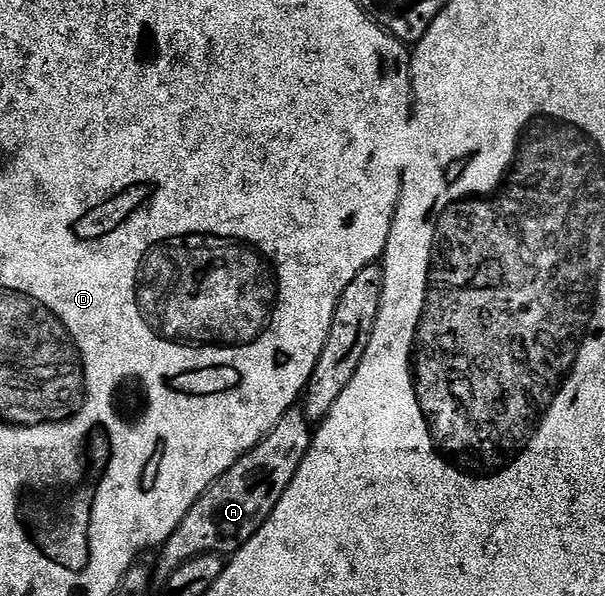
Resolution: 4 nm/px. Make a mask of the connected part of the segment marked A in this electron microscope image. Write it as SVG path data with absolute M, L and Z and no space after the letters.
M290 413L279 417L279 421L275 421L275 429L271 429L267 437L260 439L256 447L250 449L243 457L239 457L239 461L235 461L235 465L231 465L231 469L227 469L223 477L215 480L201 494L201 499L195 501L195 505L191 505L191 509L187 509L187 517L179 521L175 533L171 533L169 540L162 543L159 548L161 556L157 559L157 571L155 567L156 578L158 575L158 580L168 579L172 571L200 555L216 553L225 557L247 545L247 541L251 541L251 537L255 537L258 529L265 524L267 517L271 517L275 505L279 505L279 497L287 493L287 485L291 485L291 481L299 473L299 465L303 465L303 457L307 457L307 449L313 437L314 432L311 430L309 419L303 413Z

